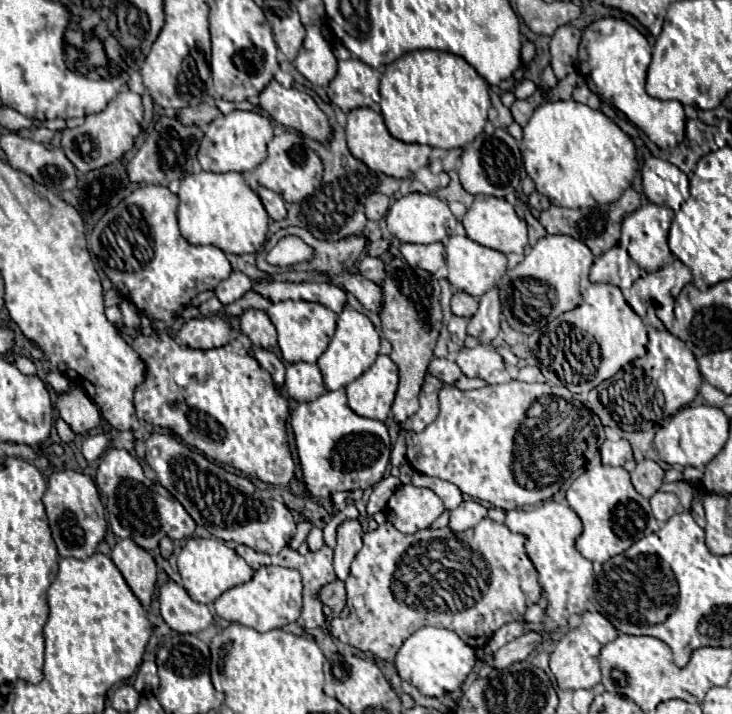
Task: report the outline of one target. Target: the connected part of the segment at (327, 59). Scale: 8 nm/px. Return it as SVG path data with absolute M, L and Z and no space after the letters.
M318 26L306 28L306 38L304 38L304 44L302 44L296 60L294 60L294 66L312 84L318 84L324 88L336 76L338 60L332 52L330 44L324 40Z

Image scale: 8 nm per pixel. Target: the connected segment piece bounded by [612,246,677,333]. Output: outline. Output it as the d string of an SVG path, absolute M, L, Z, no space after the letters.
M615 246L613 248L618 250L618 258L616 258L616 262L618 262L618 276L620 276L620 284L612 285L618 286L621 289L626 302L629 303L634 312L636 312L636 314L638 314L645 323L647 333L650 326L652 326L652 328L656 328L658 332L664 332L664 330L667 329L669 330L673 325L675 318L674 303L677 297L672 296L672 292L670 292L670 290L672 290L672 288L670 288L670 284L668 284L662 276L658 276L658 271L654 273L646 272L644 269L640 268L640 266L630 258L626 249L620 248L619 246Z

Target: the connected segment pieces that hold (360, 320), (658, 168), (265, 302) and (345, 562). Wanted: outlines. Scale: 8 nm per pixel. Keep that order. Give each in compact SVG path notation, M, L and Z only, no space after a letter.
M344 308L344 312L338 316L336 322L336 334L330 342L330 346L324 350L324 354L318 358L318 368L324 376L326 390L340 390L348 386L352 380L356 380L360 374L364 374L372 362L376 360L380 350L380 336L370 322L370 318L354 308Z
M651 156L644 160L640 173L642 184L644 184L643 193L650 202L654 202L658 206L668 206L677 212L680 204L690 197L689 180L692 174L685 174L667 160Z
M250 290L250 292L244 294L240 300L232 302L232 306L224 308L224 314L228 314L228 316L240 316L240 314L246 312L248 308L254 308L254 310L266 310L271 304L272 302L270 302L266 296L256 294L254 290Z
M344 520L338 526L338 544L334 548L334 570L338 580L346 580L350 564L362 546L362 524L358 520Z

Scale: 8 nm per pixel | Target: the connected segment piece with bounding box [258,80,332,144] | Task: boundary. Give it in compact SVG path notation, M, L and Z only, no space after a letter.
M276 80L258 96L260 106L280 124L294 128L306 138L328 144L332 138L332 128L326 114L318 108L312 96L296 88L284 88Z

